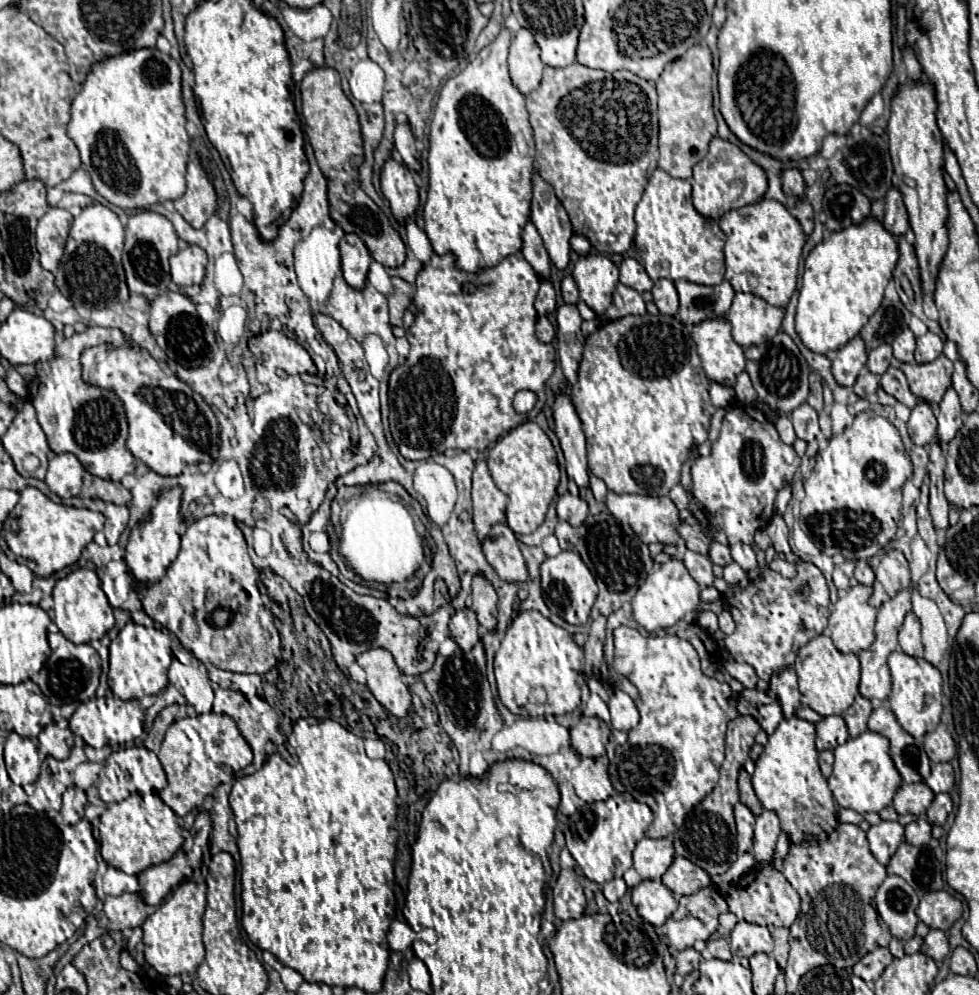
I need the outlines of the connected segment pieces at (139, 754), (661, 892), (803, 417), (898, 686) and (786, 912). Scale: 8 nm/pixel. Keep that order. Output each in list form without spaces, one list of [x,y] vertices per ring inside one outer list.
[[[135,746],[112,752],[106,759],[105,766],[100,773],[98,792],[106,804],[121,802],[132,793],[146,794],[151,789],[159,792],[166,785],[166,775],[157,755],[144,746]]]
[[[642,881],[636,885],[632,889],[632,903],[638,915],[654,927],[662,925],[678,907],[674,893],[662,881]]]
[[[802,403],[798,409],[792,411],[792,423],[794,423],[794,431],[800,439],[804,441],[814,441],[816,435],[820,433],[820,427],[818,427],[818,413],[808,405],[808,403]]]
[[[894,651],[888,657],[888,667],[892,673],[892,691],[888,697],[888,705],[892,713],[896,715],[898,723],[902,725],[904,731],[908,731],[912,737],[920,739],[936,725],[940,723],[942,715],[942,677],[940,671],[928,663],[926,659],[916,659],[910,657],[902,651]]]
[[[766,865],[766,867],[758,867],[754,871],[742,875],[738,879],[738,883],[734,883],[734,887],[730,889],[728,905],[730,905],[730,911],[744,921],[752,921],[752,923],[766,925],[766,927],[770,927],[770,925],[790,927],[798,917],[800,897],[780,871]]]

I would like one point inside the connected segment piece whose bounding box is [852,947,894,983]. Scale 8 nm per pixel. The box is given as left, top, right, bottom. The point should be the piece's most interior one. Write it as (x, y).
(872, 964)

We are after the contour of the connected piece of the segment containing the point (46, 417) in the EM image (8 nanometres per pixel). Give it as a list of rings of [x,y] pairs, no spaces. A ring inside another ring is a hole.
[[[90,327],[84,333],[74,333],[72,337],[64,337],[62,341],[58,341],[56,355],[54,355],[54,359],[48,361],[48,369],[38,369],[36,379],[30,383],[28,399],[36,409],[38,423],[42,425],[42,429],[48,437],[48,445],[50,445],[52,453],[74,453],[88,473],[110,479],[110,481],[120,481],[124,475],[134,473],[134,469],[136,469],[136,459],[126,449],[128,425],[126,425],[126,417],[124,417],[124,407],[120,405],[120,399],[114,393],[106,391],[106,399],[104,399],[102,389],[96,389],[92,385],[84,383],[80,377],[80,353],[86,347],[92,347],[94,343],[108,343],[108,341],[116,347],[128,343],[122,331],[104,329],[104,327]]]

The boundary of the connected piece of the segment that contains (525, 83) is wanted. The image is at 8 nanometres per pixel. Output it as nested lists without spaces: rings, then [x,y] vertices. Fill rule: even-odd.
[[[520,29],[510,45],[510,77],[520,93],[530,93],[542,81],[544,63],[540,59],[540,47],[536,45],[528,29]]]

